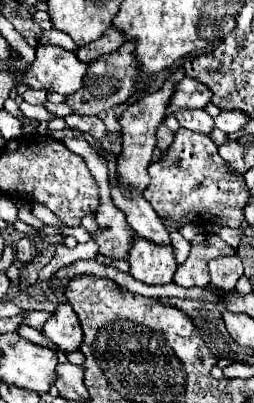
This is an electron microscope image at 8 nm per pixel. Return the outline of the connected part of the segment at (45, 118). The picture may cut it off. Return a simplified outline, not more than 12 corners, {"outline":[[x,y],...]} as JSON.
{"outline":[[20,103],[20,111],[26,117],[38,119],[46,127],[52,119],[42,105]]}

